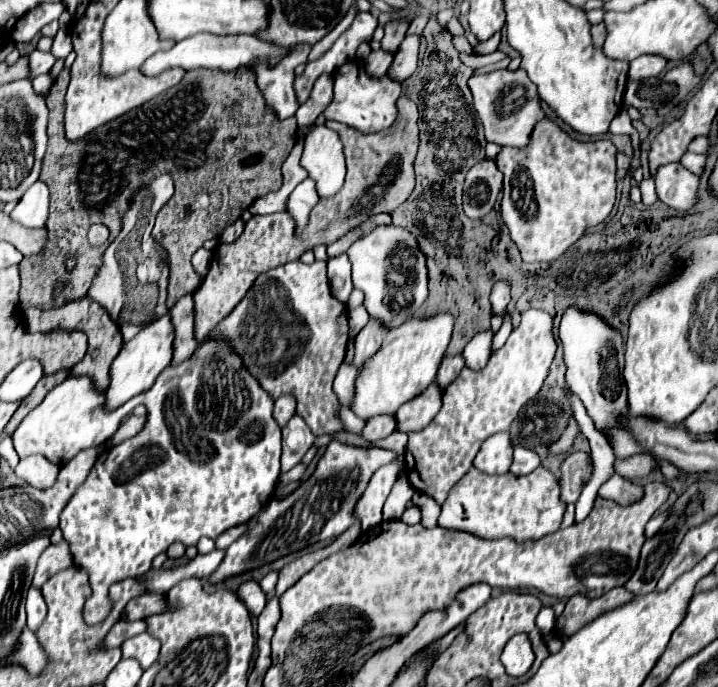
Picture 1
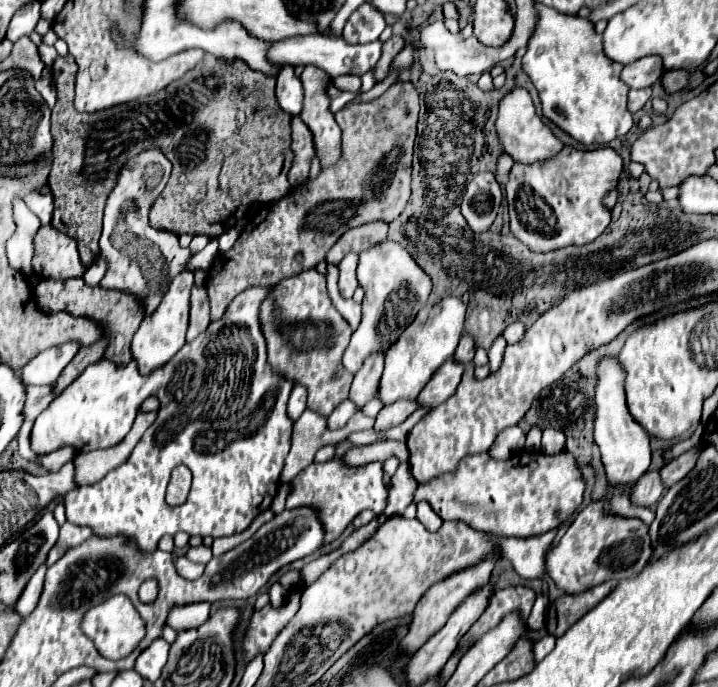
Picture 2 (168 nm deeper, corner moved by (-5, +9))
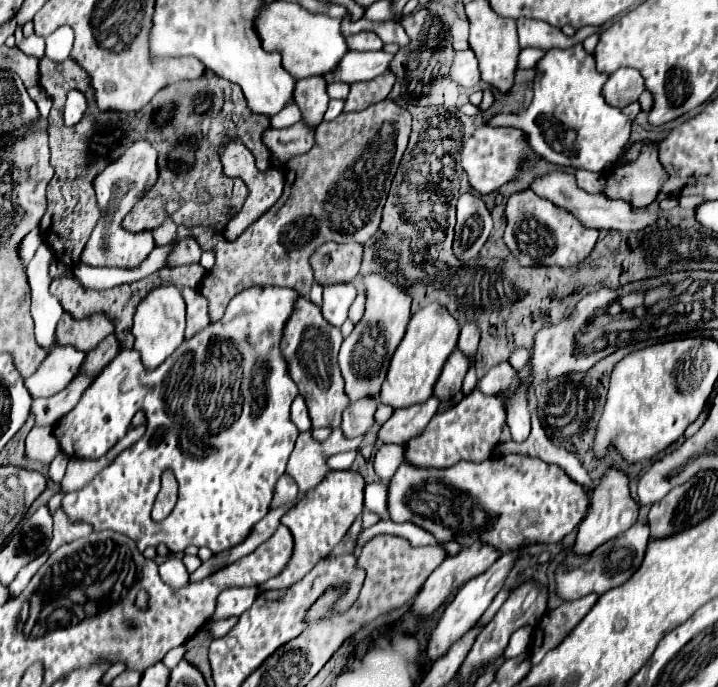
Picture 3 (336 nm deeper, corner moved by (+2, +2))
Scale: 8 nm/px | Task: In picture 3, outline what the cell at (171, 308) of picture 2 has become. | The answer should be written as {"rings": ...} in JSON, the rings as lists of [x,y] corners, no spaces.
{"rings":[[[165,285],[153,289],[137,307],[133,335],[135,335],[135,351],[141,355],[145,369],[155,369],[161,365],[181,343],[185,331],[185,301],[181,297],[181,289],[175,285]]]}

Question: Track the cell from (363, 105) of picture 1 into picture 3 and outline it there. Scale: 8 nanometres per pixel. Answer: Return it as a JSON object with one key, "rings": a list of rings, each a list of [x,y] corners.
{"rings":[[[331,83],[331,85],[327,85],[327,93],[331,99],[347,99],[349,85],[347,83]]]}

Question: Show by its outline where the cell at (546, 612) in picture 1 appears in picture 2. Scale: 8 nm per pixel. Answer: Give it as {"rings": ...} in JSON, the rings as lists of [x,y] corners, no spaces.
{"rings":[[[538,594],[536,602],[532,606],[532,612],[526,620],[526,628],[528,630],[542,630],[544,628],[544,620],[546,620],[546,610],[548,610],[548,596],[546,594]]]}

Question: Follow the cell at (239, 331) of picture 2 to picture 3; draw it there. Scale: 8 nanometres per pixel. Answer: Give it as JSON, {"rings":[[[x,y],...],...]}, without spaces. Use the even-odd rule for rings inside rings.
{"rings":[[[249,287],[241,291],[231,299],[221,321],[209,323],[193,339],[185,339],[175,349],[175,353],[153,371],[147,371],[143,367],[139,353],[119,353],[119,357],[115,357],[115,361],[111,361],[107,369],[103,369],[85,389],[75,409],[71,409],[63,417],[63,421],[57,421],[57,425],[53,425],[51,433],[59,441],[63,453],[83,459],[99,459],[119,439],[123,439],[131,417],[139,409],[147,413],[147,434],[135,445],[125,449],[87,487],[75,493],[67,493],[61,503],[65,515],[73,523],[91,523],[95,531],[119,531],[131,537],[141,551],[145,551],[149,545],[157,547],[165,543],[173,553],[183,551],[189,545],[209,547],[213,553],[221,553],[239,545],[251,533],[253,525],[267,515],[275,483],[285,473],[287,459],[299,435],[297,427],[289,419],[289,407],[299,391],[293,379],[287,375],[287,363],[279,351],[283,327],[297,297],[299,295],[293,289],[285,287]],[[153,437],[155,444],[150,444]],[[167,468],[175,471],[175,477],[179,481],[179,501],[172,514],[161,523],[155,523],[151,519],[151,507],[161,487],[161,474]],[[71,495],[73,499],[69,499]]]}

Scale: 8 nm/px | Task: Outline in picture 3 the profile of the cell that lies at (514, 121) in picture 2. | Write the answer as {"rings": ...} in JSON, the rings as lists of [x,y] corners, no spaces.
{"rings":[[[549,171],[541,177],[535,177],[531,181],[531,189],[539,195],[545,197],[549,201],[553,201],[555,205],[571,211],[585,227],[593,227],[593,229],[617,229],[617,231],[637,231],[643,229],[651,223],[655,223],[655,219],[659,217],[659,213],[649,213],[649,211],[635,211],[631,209],[631,205],[627,205],[627,201],[611,201],[609,197],[603,195],[589,195],[587,191],[583,191],[577,185],[577,179],[573,173],[565,173],[565,171]]]}

